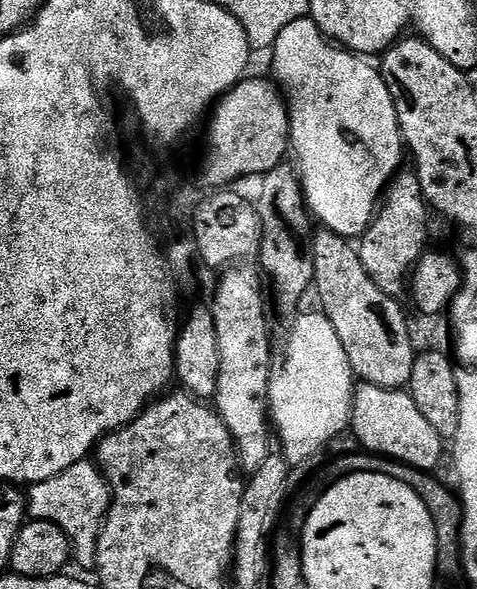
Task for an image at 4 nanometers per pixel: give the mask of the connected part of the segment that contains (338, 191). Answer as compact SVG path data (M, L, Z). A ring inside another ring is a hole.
M310 18L289 22L289 26L285 26L285 30L281 30L275 39L271 54L271 64L275 67L274 79L285 93L291 113L293 160L297 165L299 180L303 183L308 213L318 223L320 220L323 223L320 225L334 236L358 238L375 219L381 197L386 193L392 177L400 171L402 164L399 163L403 156L405 160L397 110L393 106L389 86L385 86L383 81L383 73L376 65L375 68L371 65L374 63L370 59L329 42Z

